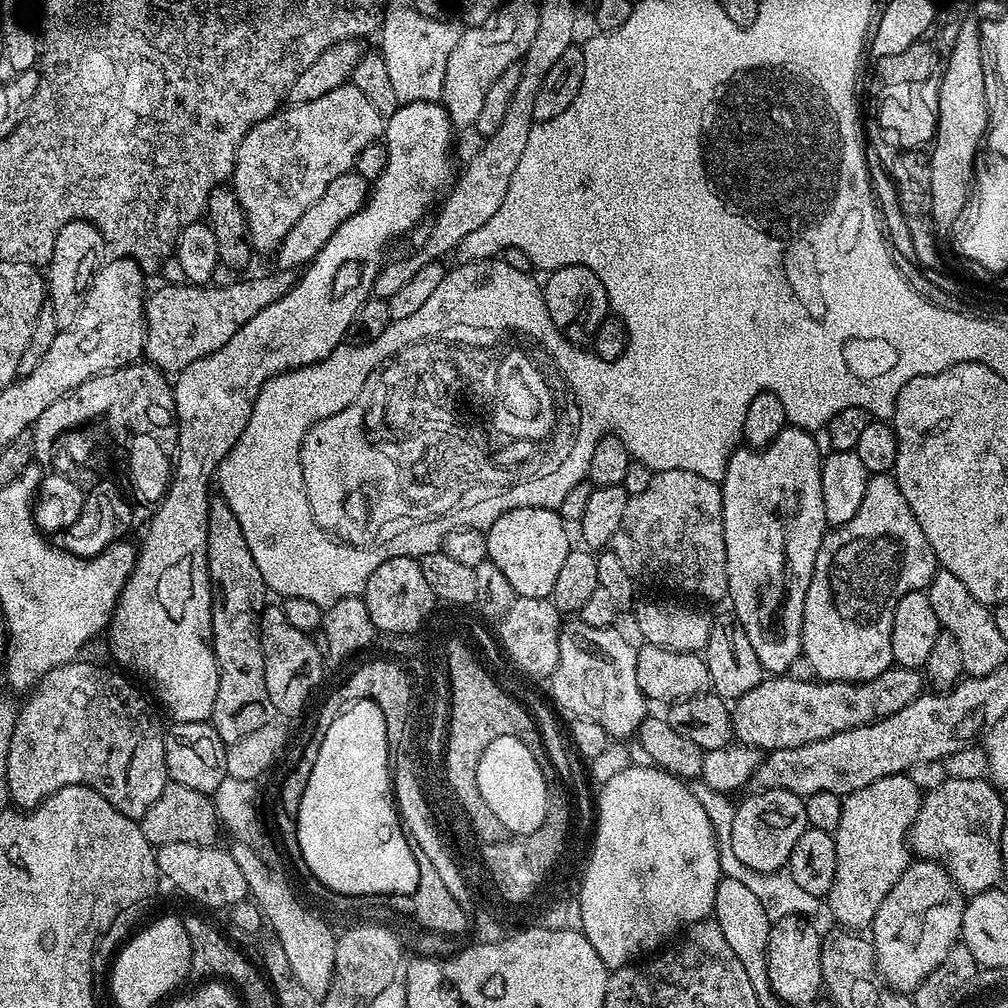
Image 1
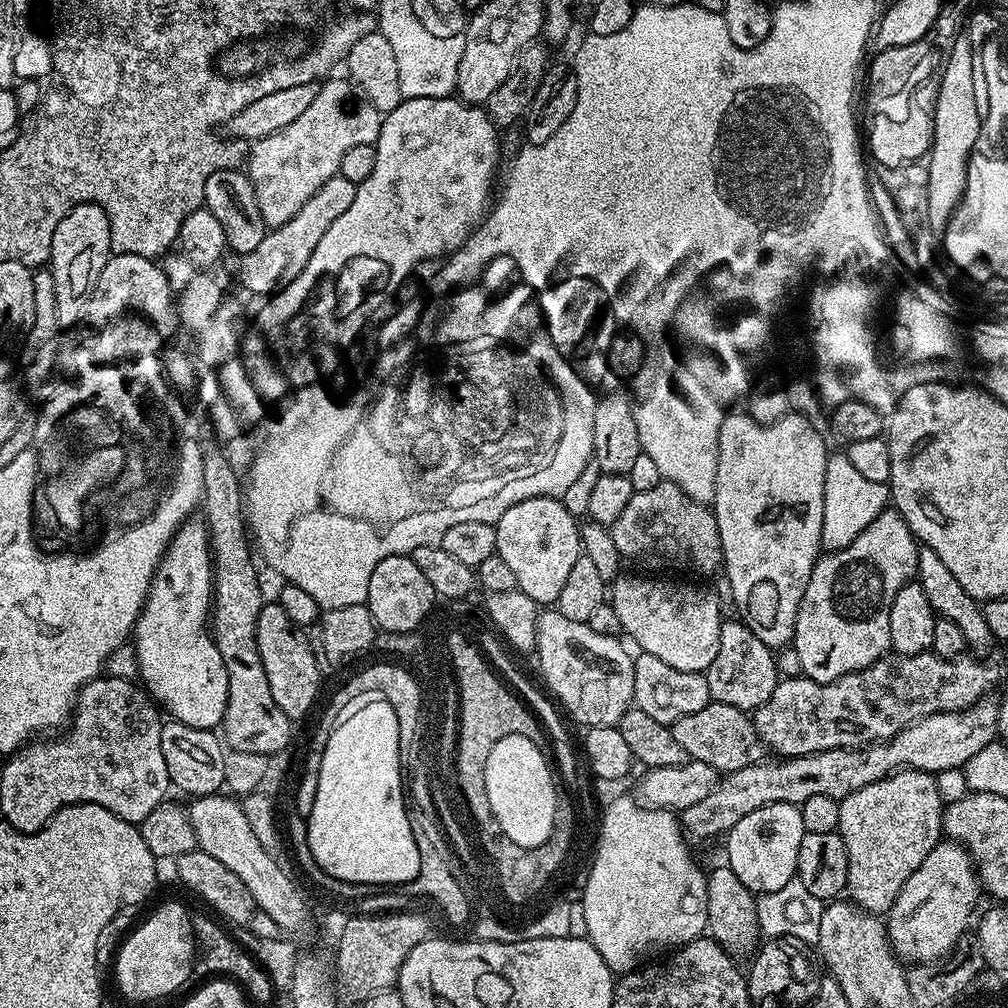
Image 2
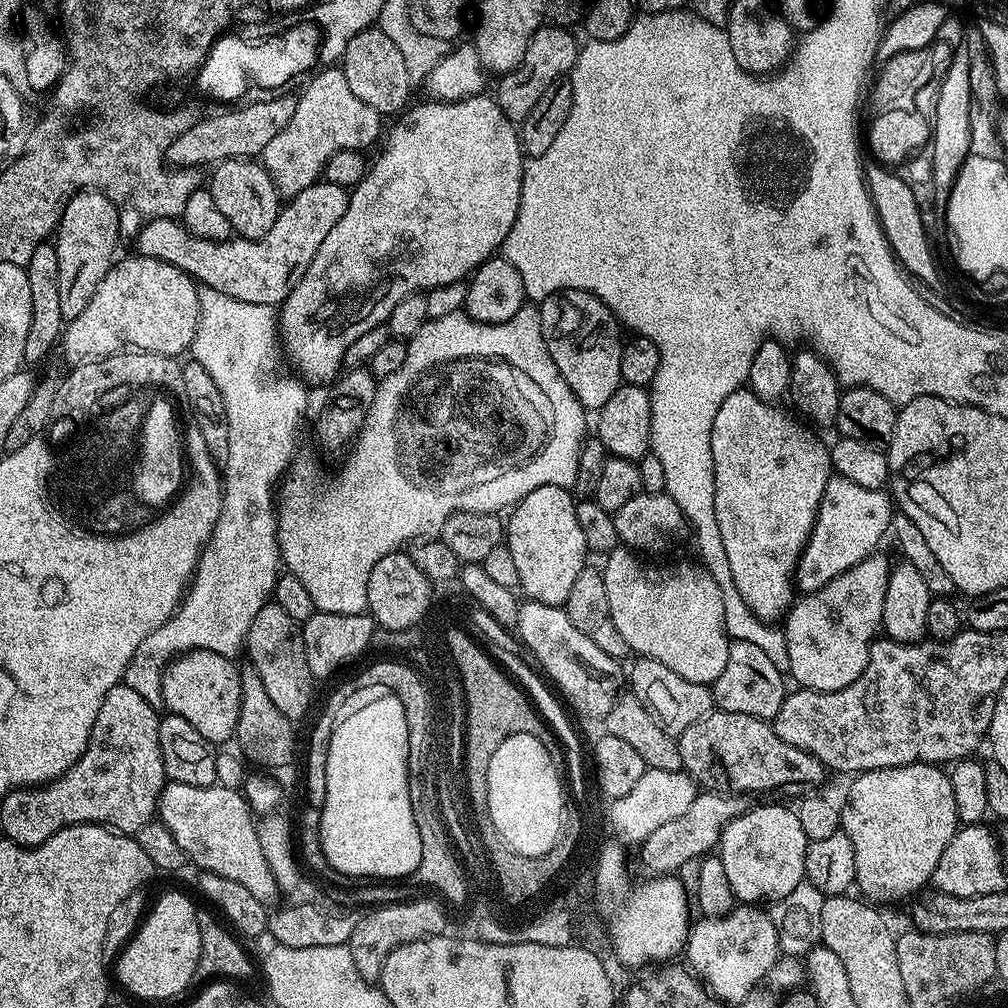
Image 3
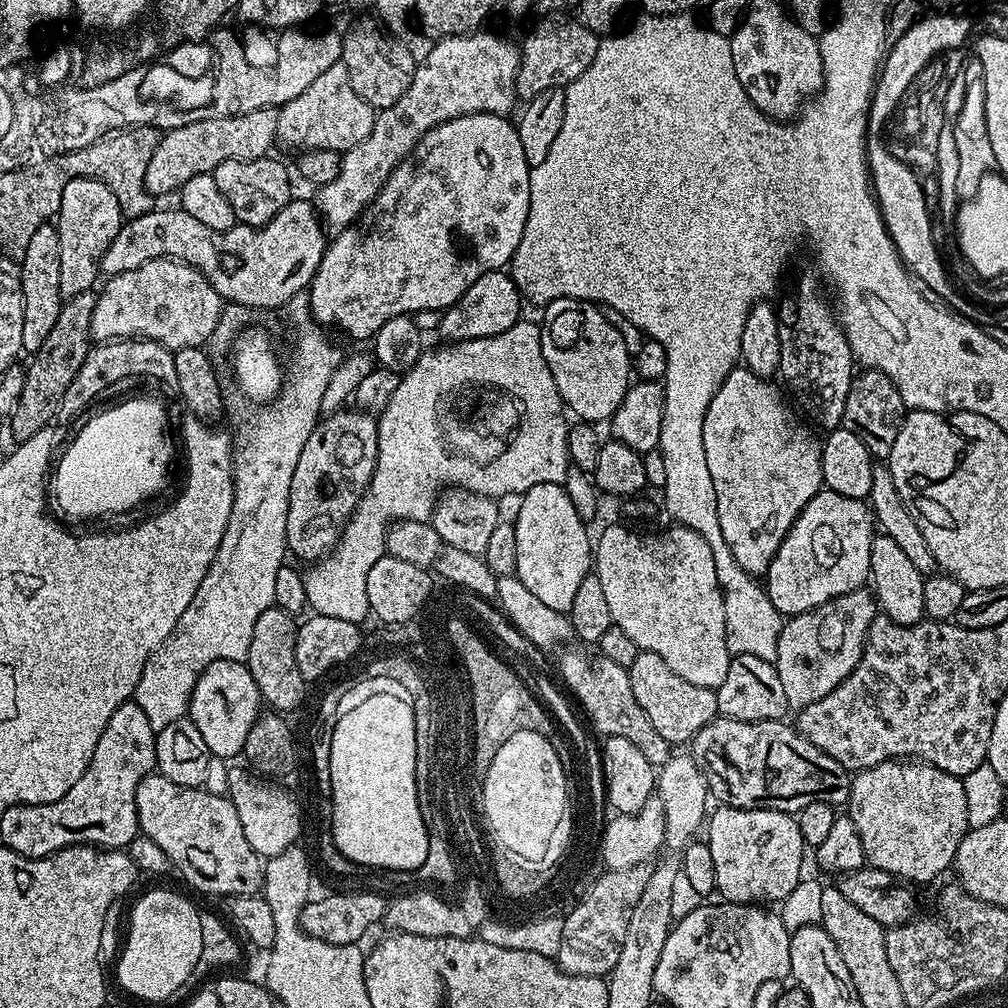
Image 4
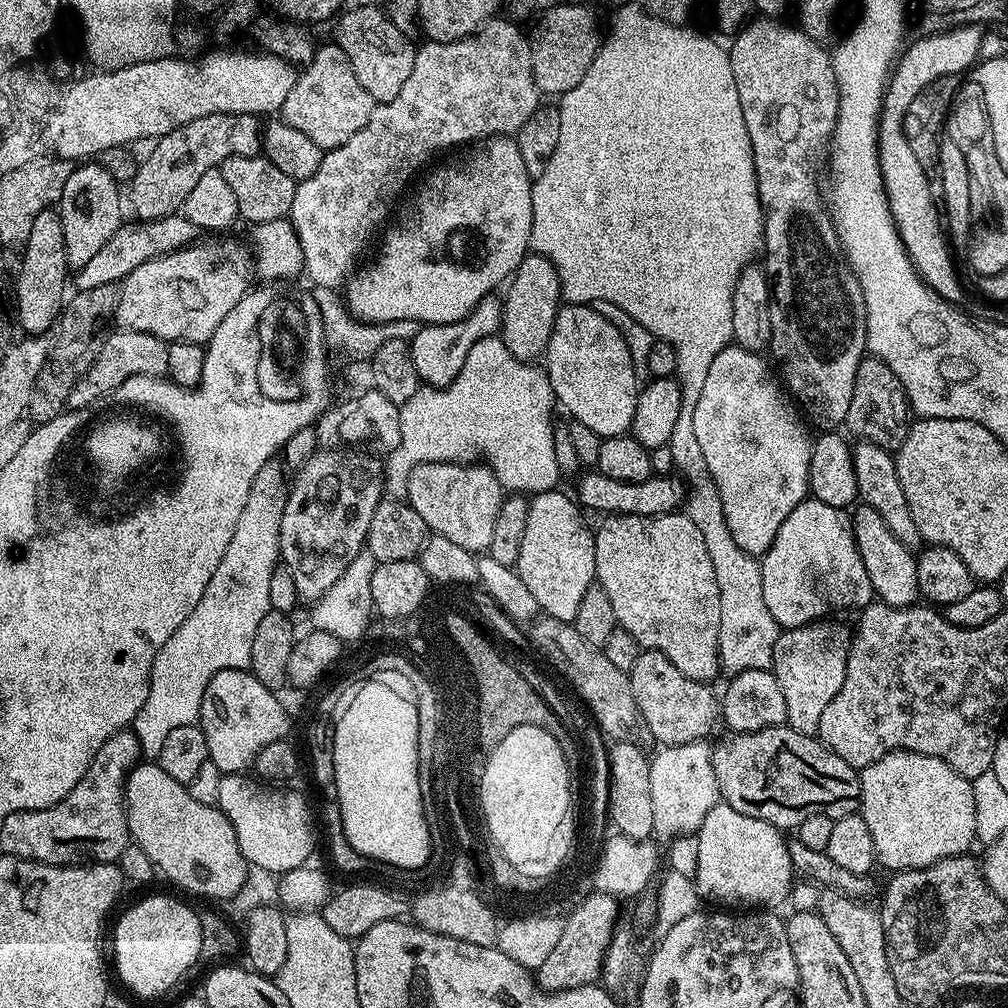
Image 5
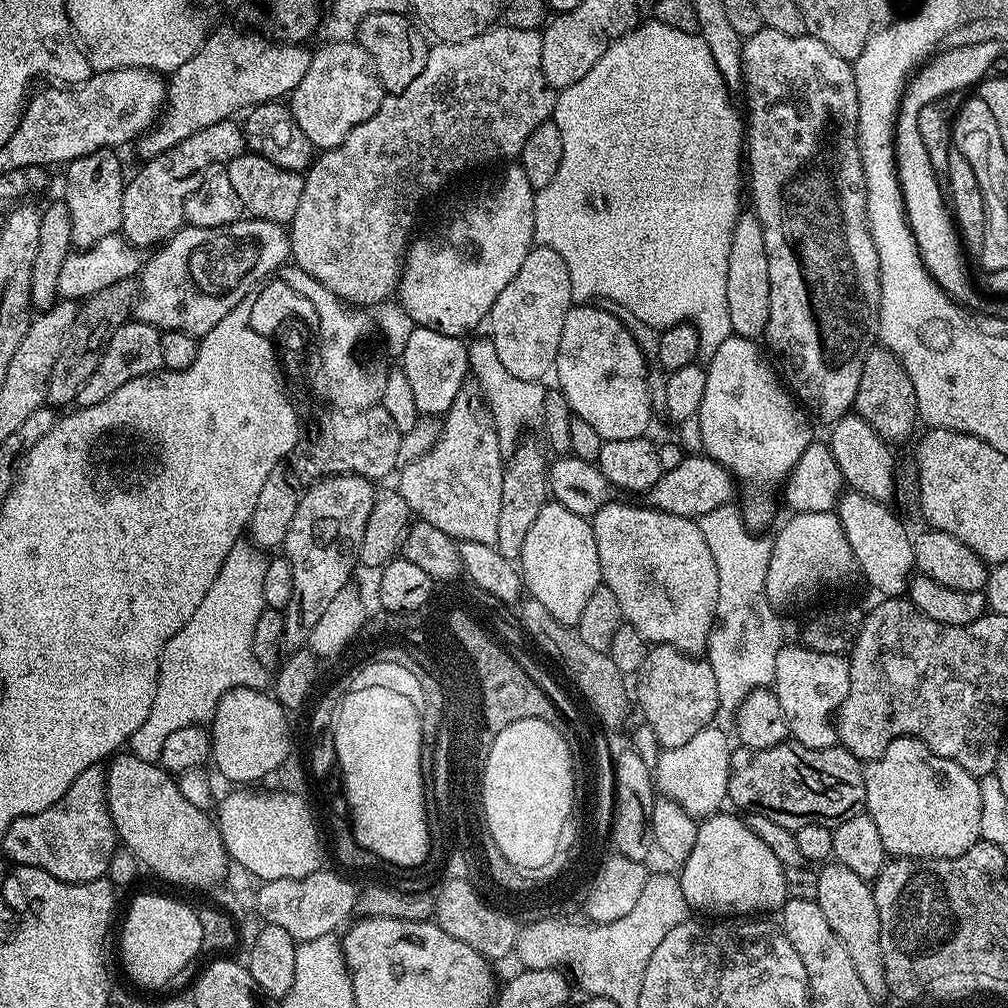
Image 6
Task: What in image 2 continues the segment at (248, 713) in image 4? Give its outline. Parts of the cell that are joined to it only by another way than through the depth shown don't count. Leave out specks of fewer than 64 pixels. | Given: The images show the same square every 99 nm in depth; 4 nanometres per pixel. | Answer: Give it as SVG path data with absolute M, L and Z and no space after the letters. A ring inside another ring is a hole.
M189 518L181 524L174 538L168 543L168 549L164 551L164 557L156 568L148 596L144 599L144 608L136 619L134 629L138 680L149 697L165 713L168 711L172 715L169 717L175 723L209 730L219 729L223 725L228 701L226 662L222 662L222 654L218 654L218 646L209 628L213 586L214 567L207 523L200 518Z

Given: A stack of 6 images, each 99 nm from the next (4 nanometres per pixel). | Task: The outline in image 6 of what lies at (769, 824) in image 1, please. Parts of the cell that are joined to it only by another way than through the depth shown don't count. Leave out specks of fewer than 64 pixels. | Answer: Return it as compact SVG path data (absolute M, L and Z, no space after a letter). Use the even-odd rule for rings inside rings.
M721 810L707 818L701 819L698 824L698 838L694 838L694 850L690 850L690 858L679 869L678 879L682 886L684 900L689 909L700 912L756 912L752 914L772 914L775 910L783 909L785 900L789 899L789 877L786 869L780 864L778 858L750 830L750 826L743 819L731 816L727 810Z

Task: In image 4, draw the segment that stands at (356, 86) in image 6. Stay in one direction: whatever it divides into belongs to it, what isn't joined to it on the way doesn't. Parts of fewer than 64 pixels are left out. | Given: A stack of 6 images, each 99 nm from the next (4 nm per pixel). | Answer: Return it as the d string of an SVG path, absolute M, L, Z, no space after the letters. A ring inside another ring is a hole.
M344 63L330 66L330 70L318 74L298 98L286 102L278 109L277 141L289 144L295 150L334 150L338 153L349 152L370 130L376 121L376 112L350 86L350 74L346 74Z

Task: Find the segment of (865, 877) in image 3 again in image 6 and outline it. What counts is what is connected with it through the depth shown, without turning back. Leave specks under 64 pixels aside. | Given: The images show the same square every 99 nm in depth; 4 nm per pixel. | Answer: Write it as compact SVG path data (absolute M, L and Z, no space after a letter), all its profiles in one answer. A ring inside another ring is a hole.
M903 736L890 742L879 758L864 764L866 815L874 818L874 826L878 826L878 835L882 837L882 846L889 857L945 860L966 854L966 850L980 839L982 794L979 779L958 766L958 762L950 762L941 756L929 759L928 755L923 740Z

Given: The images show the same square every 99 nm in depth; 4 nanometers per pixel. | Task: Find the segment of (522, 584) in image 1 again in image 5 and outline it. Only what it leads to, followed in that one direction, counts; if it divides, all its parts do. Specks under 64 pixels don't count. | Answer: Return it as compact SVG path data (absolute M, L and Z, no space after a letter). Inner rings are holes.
M560 491L538 492L529 499L526 534L522 534L522 550L514 567L530 594L534 594L540 612L571 624L586 590L594 587L596 538L593 529L584 525L585 513L579 503Z

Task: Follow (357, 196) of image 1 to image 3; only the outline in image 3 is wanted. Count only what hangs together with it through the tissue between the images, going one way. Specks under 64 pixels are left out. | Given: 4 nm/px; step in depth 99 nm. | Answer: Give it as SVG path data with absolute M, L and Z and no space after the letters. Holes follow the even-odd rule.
M326 179L306 186L306 190L291 197L281 207L274 226L270 226L270 234L266 234L260 240L233 238L217 242L190 234L185 224L176 218L151 220L141 232L136 233L134 237L135 251L139 255L153 256L162 262L178 266L187 276L191 276L203 287L222 290L222 294L230 294L230 298L238 298L238 302L258 302L259 304L279 306L284 303L290 290L294 290L294 286L298 286L298 282L302 278L302 274L306 274L310 262L314 262L314 254L318 254L318 246L322 246L326 234L330 234L330 230L334 230L334 226L338 226L338 218L342 218L342 214L346 214L349 195L349 189L334 186Z

